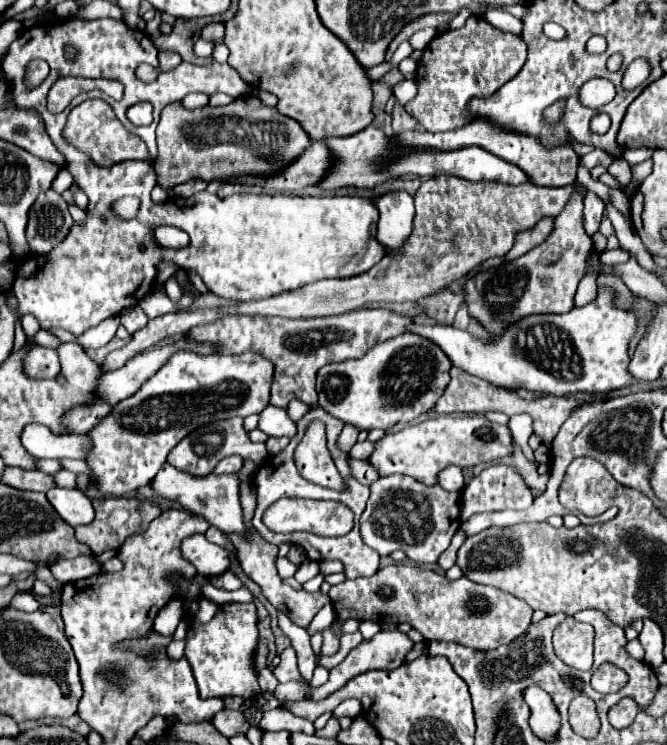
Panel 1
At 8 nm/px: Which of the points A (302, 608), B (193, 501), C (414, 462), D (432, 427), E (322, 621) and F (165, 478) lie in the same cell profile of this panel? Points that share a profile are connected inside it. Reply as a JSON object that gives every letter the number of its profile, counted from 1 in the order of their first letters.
{"A":1,"B":2,"C":3,"D":3,"E":4,"F":2}

